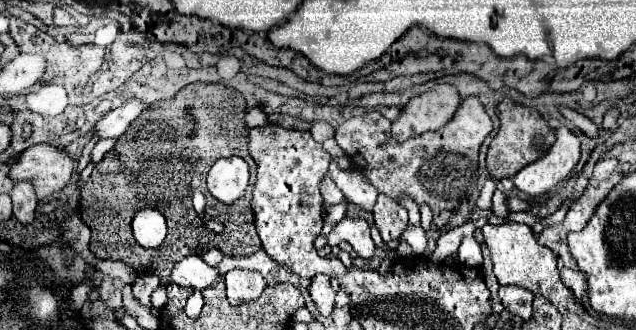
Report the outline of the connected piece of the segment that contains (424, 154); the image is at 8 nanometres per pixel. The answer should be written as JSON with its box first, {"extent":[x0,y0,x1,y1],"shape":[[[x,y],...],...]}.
{"extent":[335,97,493,215],"shape":[[[467,97],[461,101],[455,117],[449,123],[445,123],[441,129],[423,133],[419,137],[413,137],[401,143],[391,137],[391,121],[387,121],[379,111],[369,111],[365,115],[351,117],[345,123],[341,123],[341,127],[335,131],[335,141],[347,153],[353,167],[359,169],[379,193],[387,197],[409,197],[417,205],[423,205],[423,203],[429,205],[433,215],[439,215],[439,211],[443,209],[451,209],[451,211],[457,209],[459,203],[477,189],[475,163],[477,163],[479,147],[485,141],[485,137],[491,133],[491,129],[493,129],[491,119],[485,113],[485,107],[481,105],[481,101],[477,97]]]}

